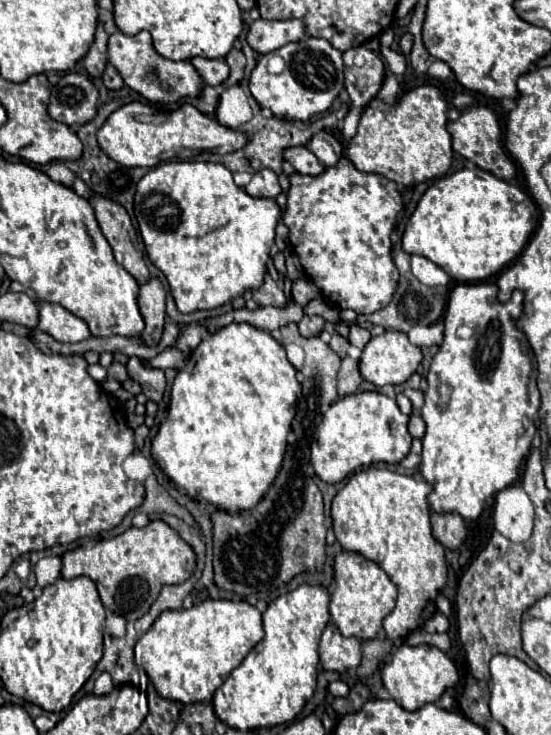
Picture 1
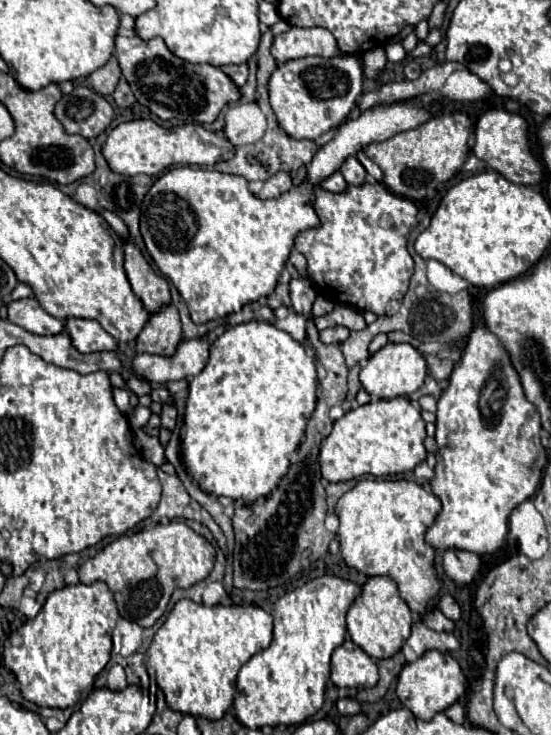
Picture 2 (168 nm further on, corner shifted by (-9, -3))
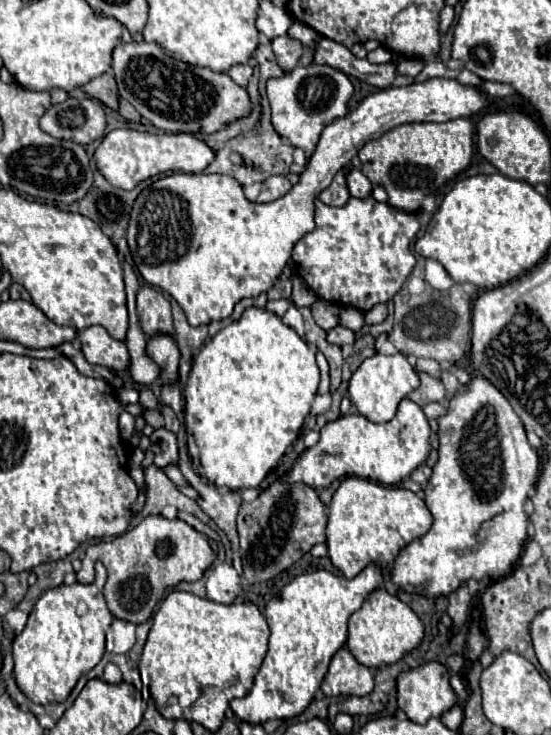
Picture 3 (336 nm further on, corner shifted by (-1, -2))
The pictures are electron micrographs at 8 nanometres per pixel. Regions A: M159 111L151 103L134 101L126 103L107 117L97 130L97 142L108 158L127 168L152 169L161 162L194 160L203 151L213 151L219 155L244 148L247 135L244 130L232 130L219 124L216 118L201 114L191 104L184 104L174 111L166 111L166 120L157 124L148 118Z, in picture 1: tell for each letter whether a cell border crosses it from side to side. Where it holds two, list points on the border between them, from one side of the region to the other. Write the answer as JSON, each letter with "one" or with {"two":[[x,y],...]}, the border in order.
{"A":"one"}

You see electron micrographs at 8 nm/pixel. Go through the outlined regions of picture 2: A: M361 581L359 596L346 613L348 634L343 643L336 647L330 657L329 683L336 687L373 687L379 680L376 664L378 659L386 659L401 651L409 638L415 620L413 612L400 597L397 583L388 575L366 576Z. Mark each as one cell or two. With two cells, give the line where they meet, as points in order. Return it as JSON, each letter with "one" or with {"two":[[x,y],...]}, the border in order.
{"A":{"two":[[347,635],[361,647],[375,660]]}}

